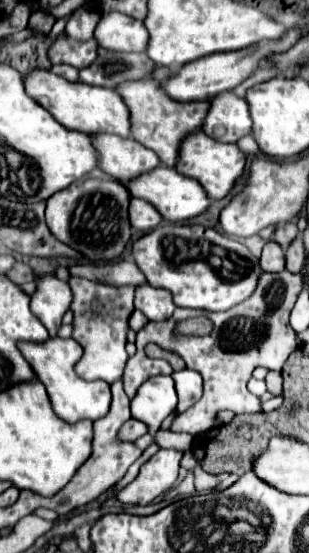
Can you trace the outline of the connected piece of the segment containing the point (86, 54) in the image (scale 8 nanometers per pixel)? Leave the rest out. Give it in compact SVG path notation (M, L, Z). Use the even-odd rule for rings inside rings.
M66 34L58 36L48 50L48 58L52 64L70 64L78 70L90 66L96 56L98 56L96 38L82 42L82 40L74 40Z

